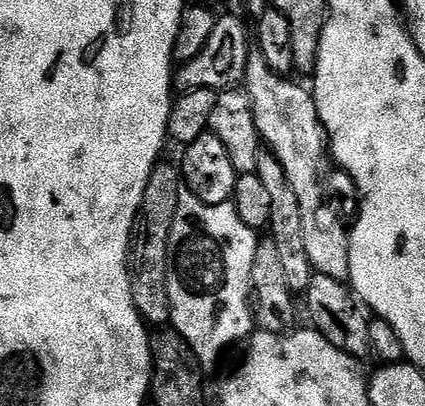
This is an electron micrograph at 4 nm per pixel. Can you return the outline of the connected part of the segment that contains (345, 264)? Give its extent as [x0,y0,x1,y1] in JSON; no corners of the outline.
[244,50,350,281]

